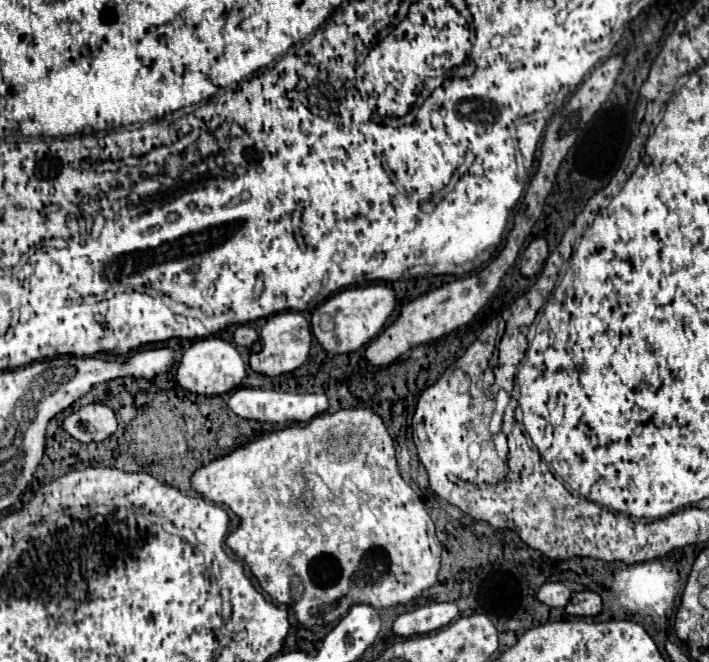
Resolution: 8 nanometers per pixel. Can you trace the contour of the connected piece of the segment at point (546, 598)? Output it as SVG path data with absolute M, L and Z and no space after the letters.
M544 583L540 587L540 601L548 607L566 607L570 601L570 589L562 583Z

